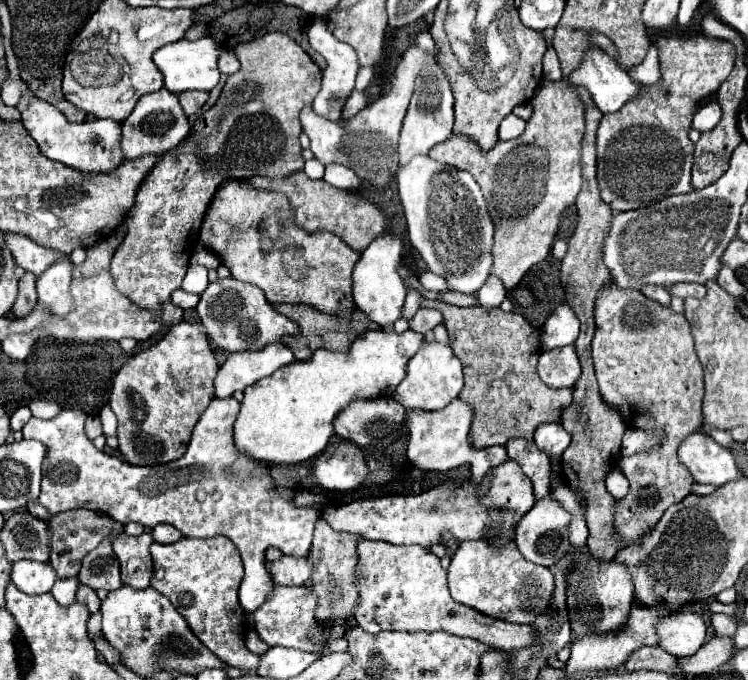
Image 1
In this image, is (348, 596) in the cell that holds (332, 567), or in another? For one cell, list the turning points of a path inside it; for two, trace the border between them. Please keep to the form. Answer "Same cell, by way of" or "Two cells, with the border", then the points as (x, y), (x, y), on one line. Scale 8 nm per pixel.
Same cell, by way of (342, 581)

